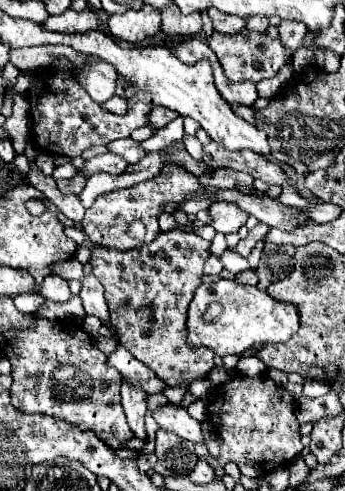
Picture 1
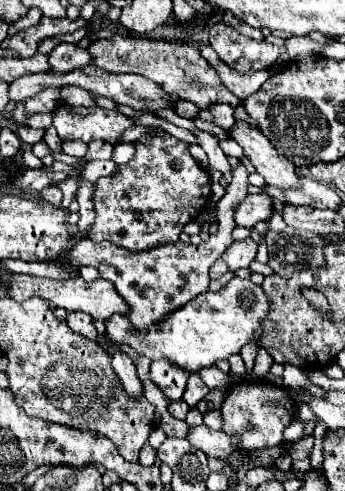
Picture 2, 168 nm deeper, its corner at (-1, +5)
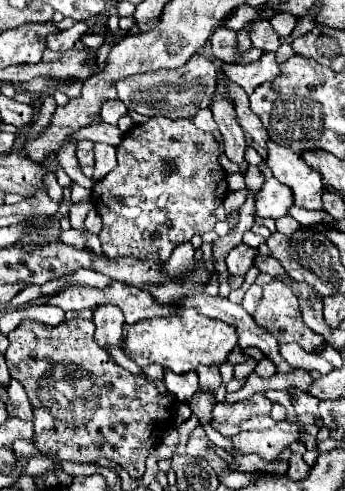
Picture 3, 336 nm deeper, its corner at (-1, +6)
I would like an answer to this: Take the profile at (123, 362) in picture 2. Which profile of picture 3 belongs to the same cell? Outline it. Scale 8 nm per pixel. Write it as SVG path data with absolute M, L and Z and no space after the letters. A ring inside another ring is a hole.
M99 305L95 311L95 343L105 351L111 347L123 347L123 313L115 305Z

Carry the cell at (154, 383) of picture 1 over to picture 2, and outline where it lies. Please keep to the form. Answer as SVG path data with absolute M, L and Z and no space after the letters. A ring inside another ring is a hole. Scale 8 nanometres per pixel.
M167 360L151 362L151 380L165 392L169 400L181 400L189 374L185 370L175 370Z

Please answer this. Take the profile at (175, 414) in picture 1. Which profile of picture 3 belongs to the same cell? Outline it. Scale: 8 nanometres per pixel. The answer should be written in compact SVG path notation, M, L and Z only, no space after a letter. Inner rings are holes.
M279 421L273 429L267 431L241 431L233 435L233 455L255 453L261 459L273 461L281 449L297 441L297 425L289 421Z

